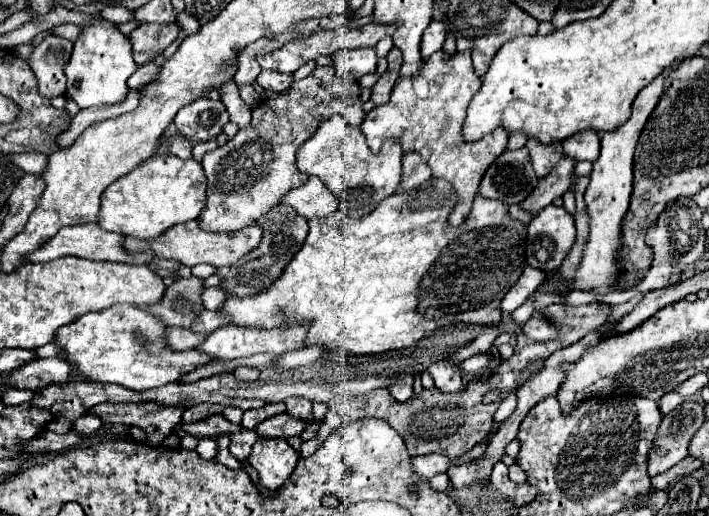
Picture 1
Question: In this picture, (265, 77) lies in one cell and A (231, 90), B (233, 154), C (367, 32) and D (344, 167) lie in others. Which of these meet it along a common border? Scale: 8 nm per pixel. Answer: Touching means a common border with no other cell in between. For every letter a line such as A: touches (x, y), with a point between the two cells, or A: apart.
A: apart
B: touches (285, 90)
C: touches (276, 71)
D: apart

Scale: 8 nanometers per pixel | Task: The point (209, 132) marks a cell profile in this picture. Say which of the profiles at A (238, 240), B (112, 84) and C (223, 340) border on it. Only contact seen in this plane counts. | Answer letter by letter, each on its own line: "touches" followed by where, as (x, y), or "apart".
A: apart
B: apart
C: apart

